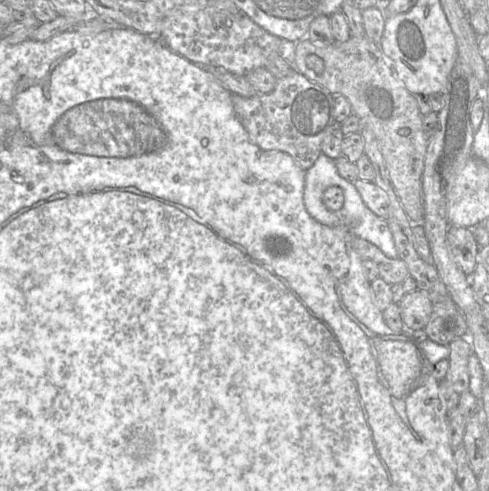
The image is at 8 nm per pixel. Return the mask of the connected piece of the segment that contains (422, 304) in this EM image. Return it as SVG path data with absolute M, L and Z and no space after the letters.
M422 290L406 293L398 303L402 321L407 330L424 329L433 310L433 302Z

